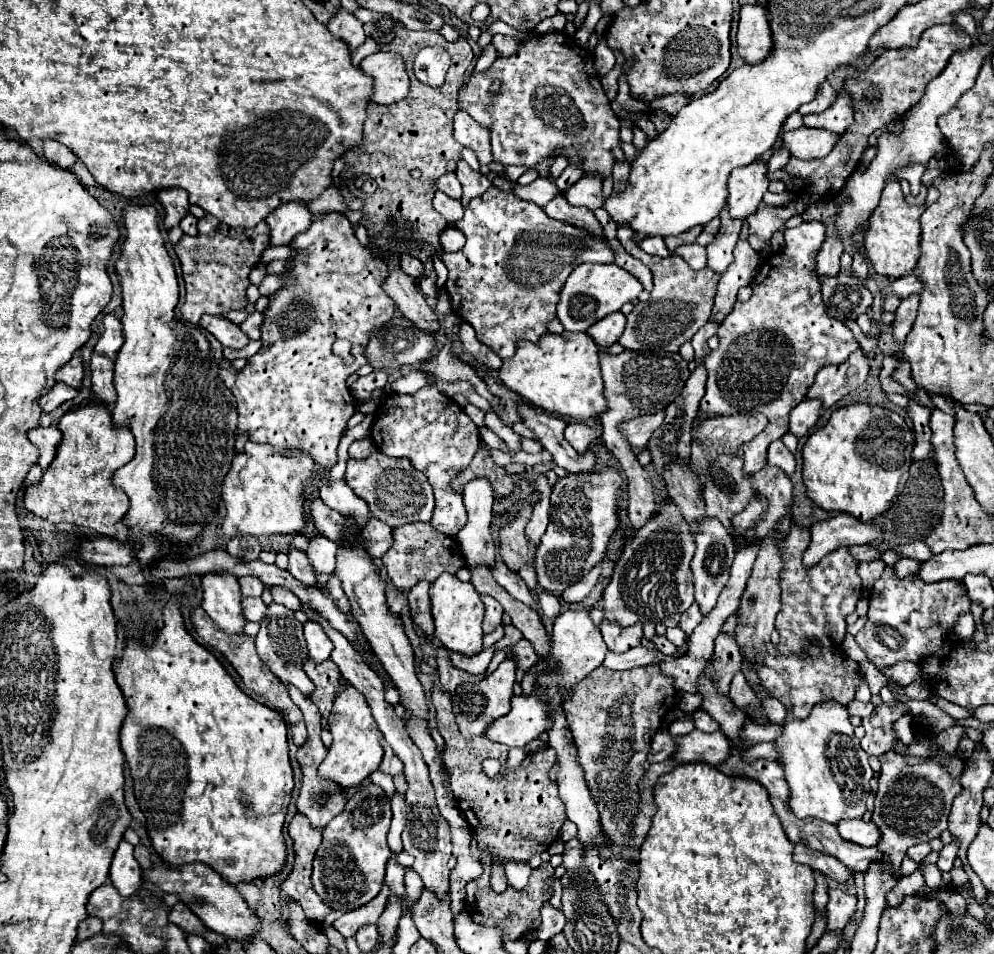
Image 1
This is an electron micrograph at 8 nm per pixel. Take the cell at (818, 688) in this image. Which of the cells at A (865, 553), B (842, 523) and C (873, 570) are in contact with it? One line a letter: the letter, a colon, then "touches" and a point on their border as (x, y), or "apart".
A: touches (852, 555)
B: touches (822, 557)
C: touches (859, 576)

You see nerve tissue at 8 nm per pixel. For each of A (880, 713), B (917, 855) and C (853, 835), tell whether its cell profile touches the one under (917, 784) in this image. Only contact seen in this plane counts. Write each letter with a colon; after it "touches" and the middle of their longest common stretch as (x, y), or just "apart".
A: touches (885, 752)
B: touches (914, 844)
C: touches (878, 830)

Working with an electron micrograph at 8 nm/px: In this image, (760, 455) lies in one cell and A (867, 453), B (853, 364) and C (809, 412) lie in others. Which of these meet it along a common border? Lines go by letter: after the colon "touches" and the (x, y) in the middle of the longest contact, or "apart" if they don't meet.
A: apart
B: touches (829, 364)
C: touches (790, 413)

